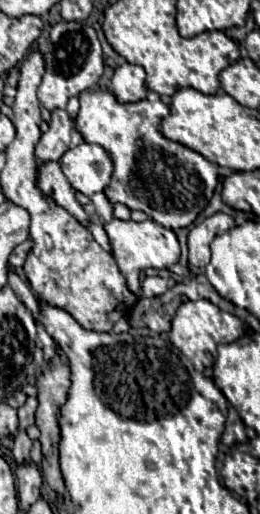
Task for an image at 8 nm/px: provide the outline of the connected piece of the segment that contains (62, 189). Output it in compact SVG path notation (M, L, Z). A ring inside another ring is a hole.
M48 162L44 166L40 166L38 172L38 186L42 190L44 196L54 198L54 202L58 206L62 206L64 210L68 210L80 224L88 224L88 214L84 212L84 208L80 206L80 202L74 198L74 190L68 184L68 180L64 178L60 164L58 162Z

